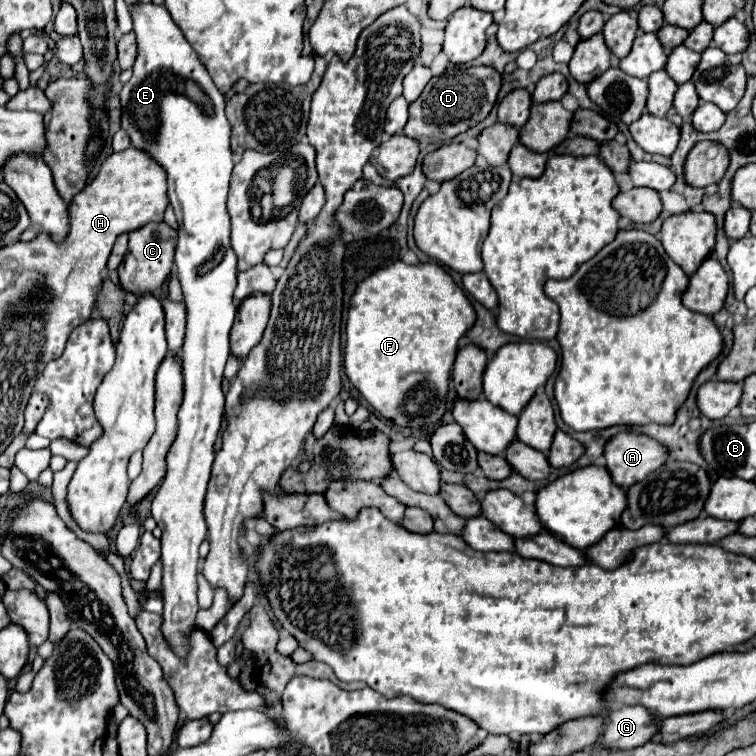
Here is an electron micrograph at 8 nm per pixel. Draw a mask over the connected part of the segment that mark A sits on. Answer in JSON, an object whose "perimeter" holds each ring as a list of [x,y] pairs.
{"perimeter":[[[620,432],[604,448],[606,468],[614,482],[622,488],[642,482],[650,472],[658,470],[666,460],[666,446],[646,434]]]}

